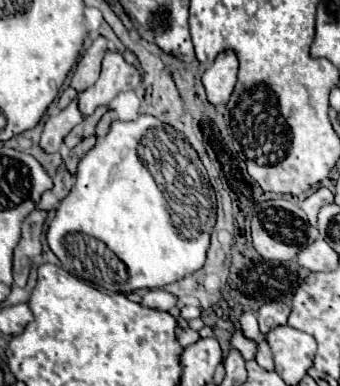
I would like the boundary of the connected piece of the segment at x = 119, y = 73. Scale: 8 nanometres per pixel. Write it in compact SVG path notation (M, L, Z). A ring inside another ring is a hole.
M107 51L103 59L101 77L95 85L79 95L79 109L83 115L91 115L97 107L109 105L113 97L127 89L137 89L141 75L135 65L127 63L119 51Z

